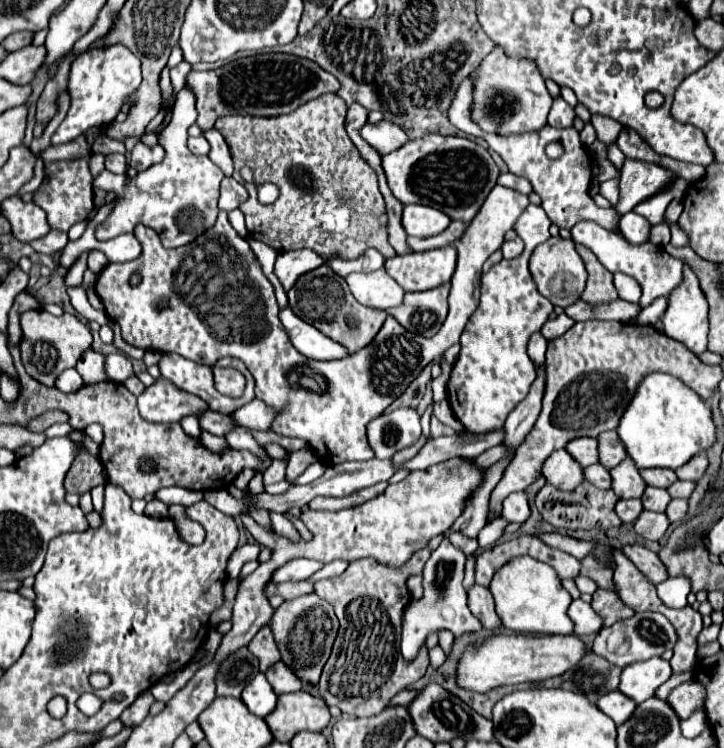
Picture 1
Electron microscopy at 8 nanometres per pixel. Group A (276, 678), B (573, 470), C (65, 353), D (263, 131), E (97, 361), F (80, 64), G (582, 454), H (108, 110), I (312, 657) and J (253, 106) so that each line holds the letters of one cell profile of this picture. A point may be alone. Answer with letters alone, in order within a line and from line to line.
A
B
C
D
E
F H
G
I
J

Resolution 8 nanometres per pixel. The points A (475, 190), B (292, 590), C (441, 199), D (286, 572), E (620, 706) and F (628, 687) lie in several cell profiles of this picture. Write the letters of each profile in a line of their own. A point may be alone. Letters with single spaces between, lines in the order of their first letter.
A C
B
D
E
F

